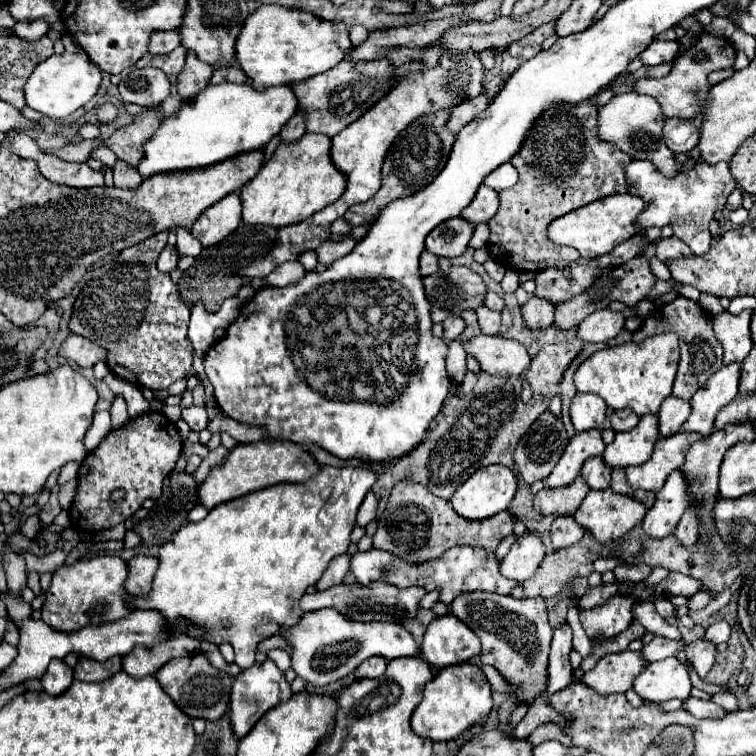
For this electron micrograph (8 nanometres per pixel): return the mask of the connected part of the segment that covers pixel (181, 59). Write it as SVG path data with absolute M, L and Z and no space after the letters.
M177 46L173 52L163 54L163 56L153 56L153 54L143 56L137 62L137 68L155 66L155 68L161 68L167 76L179 76L179 72L183 70L183 64L185 64L185 56L187 56L187 48Z

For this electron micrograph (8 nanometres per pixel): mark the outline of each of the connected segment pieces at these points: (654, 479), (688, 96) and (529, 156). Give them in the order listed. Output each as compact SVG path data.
M677 432L669 438L659 438L655 444L653 456L639 466L625 468L627 484L633 490L645 490L657 494L663 488L667 476L679 470L685 464L685 454L693 442L699 440L699 434Z
M701 34L673 64L671 72L665 78L641 78L633 84L633 90L637 94L647 94L653 96L661 108L663 114L667 118L683 118L683 120L691 120L697 118L703 112L705 106L705 98L709 94L709 84L707 84L707 76L713 70L721 70L721 68L731 68L735 62L735 48L727 38L717 38L711 34Z
M595 98L579 104L555 104L535 120L531 132L523 140L517 156L525 166L515 166L519 182L499 192L499 210L487 222L491 232L487 244L489 254L493 260L505 264L505 268L539 272L547 266L577 262L579 252L575 252L575 248L551 244L551 240L547 240L549 224L599 198L627 192L625 168L633 158L621 148L615 148L615 144L599 140L597 112L599 106Z

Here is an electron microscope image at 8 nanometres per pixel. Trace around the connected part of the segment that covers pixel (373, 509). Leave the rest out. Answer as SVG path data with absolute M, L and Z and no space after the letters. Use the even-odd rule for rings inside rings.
M369 492L357 512L357 526L367 526L369 522L373 522L377 516L377 498L373 496L373 492Z

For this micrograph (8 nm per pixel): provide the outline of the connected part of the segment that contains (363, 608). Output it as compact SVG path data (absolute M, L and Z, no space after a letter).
M375 582L369 586L359 586L359 584L351 584L351 586L337 586L337 588L329 588L323 592L313 592L313 594L305 594L299 600L299 608L303 608L303 612L311 612L311 610L321 610L321 608L335 608L339 612L343 612L343 616L347 616L347 620L357 620L357 622L395 622L395 624L403 624L405 620L415 618L417 610L419 610L419 602L421 598L427 594L425 588L397 588L385 582Z

